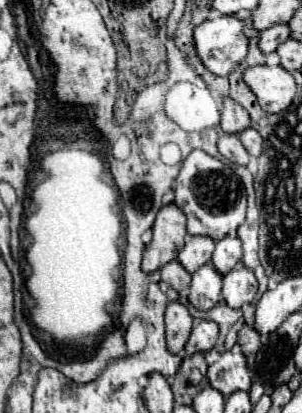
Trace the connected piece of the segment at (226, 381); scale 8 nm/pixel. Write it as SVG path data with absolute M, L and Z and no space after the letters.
M226 350L222 358L208 368L208 380L210 386L220 390L224 396L230 396L236 390L250 390L250 372L242 350Z

